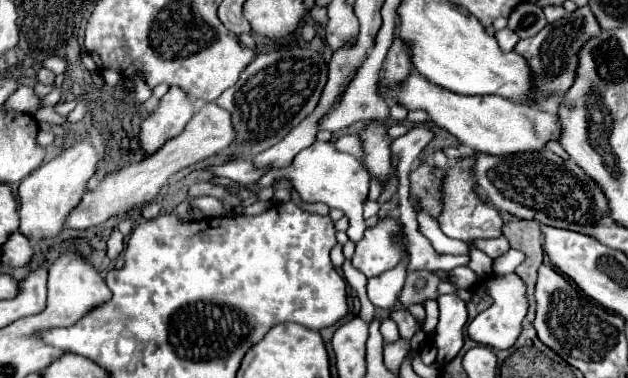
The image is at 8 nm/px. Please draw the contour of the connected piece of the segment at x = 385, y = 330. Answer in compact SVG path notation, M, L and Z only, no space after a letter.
M387 318L387 320L381 322L381 334L383 334L383 340L385 340L385 342L395 342L395 340L399 340L397 324L395 324L391 318Z

